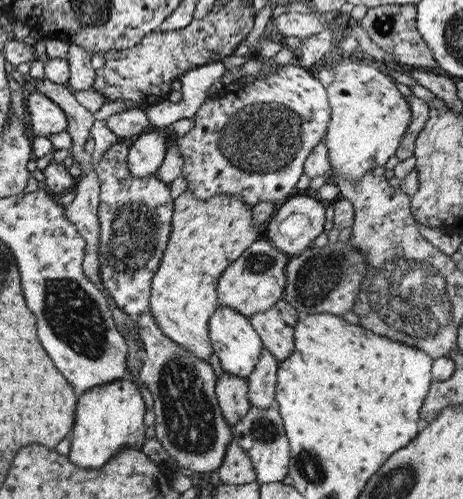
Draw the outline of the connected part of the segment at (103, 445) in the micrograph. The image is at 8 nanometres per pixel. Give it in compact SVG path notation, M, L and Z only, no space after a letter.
M127 376L91 387L77 396L71 444L67 456L78 467L100 467L122 448L140 450L144 442L144 402L138 387Z

